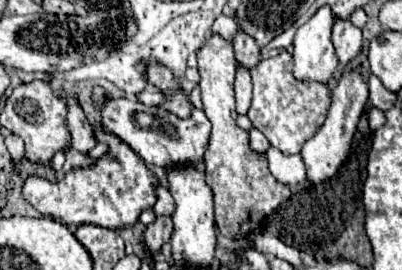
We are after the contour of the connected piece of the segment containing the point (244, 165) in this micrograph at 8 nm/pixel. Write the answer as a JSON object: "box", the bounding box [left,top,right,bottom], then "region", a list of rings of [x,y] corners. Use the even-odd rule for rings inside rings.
{"box":[198,34,292,240],"region":[[[212,34],[212,38],[198,50],[198,70],[204,112],[212,122],[212,134],[204,162],[206,162],[206,184],[214,192],[216,226],[222,236],[242,240],[250,232],[260,230],[264,226],[264,218],[270,216],[284,200],[290,198],[292,188],[280,184],[270,174],[266,156],[254,152],[250,148],[248,132],[236,126],[238,116],[234,110],[236,60],[232,42],[224,40],[218,34]]]}

